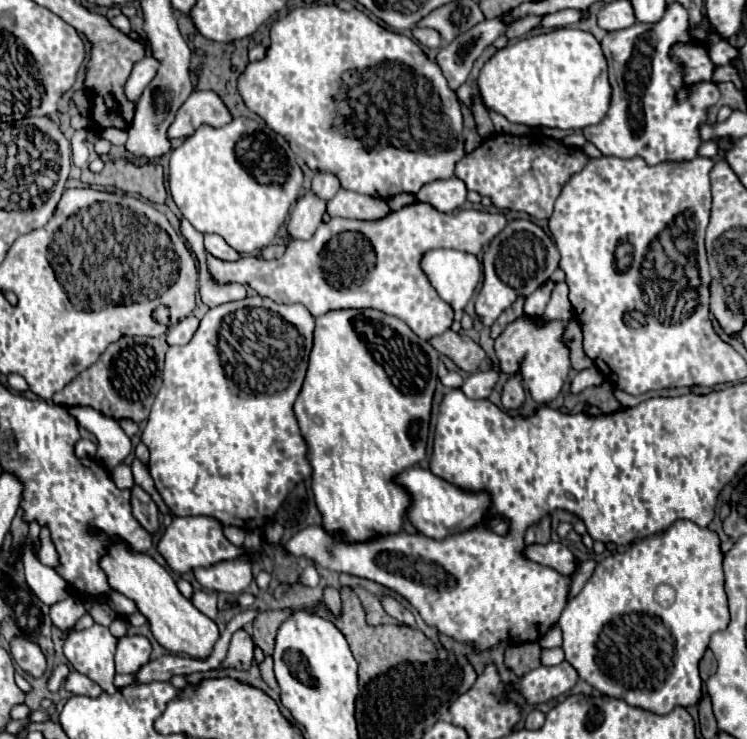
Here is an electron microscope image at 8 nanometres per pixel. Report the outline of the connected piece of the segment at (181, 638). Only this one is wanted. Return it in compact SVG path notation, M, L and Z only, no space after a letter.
M113 536L109 538L107 552L99 560L101 570L105 572L111 590L127 596L135 602L137 610L147 618L155 640L175 652L187 654L191 658L207 658L213 650L213 644L219 638L219 630L211 618L201 614L191 600L187 600L179 590L169 572L157 564L151 556L135 552L125 540Z

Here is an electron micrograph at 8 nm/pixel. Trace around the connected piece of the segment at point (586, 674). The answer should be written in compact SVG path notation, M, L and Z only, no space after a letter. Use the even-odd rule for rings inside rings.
M677 520L673 526L669 526L663 534L657 534L657 536L651 536L651 538L643 538L639 542L633 542L623 554L613 554L605 560L601 560L593 572L593 576L587 580L587 584L583 586L583 590L571 598L565 606L565 610L561 612L557 624L563 632L563 652L565 652L565 660L579 672L579 678L589 682L593 688L597 688L599 692L607 694L607 696L613 696L613 698L621 698L625 700L627 704L631 706L637 706L637 708L643 708L643 710L649 710L653 714L667 714L671 712L675 706L695 706L699 702L699 698L702 697L703 681L699 678L699 660L701 656L705 654L707 650L707 644L709 644L709 638L711 634L719 632L719 630L725 630L727 628L727 622L729 622L729 610L727 610L727 596L725 596L725 590L723 590L723 568L721 568L721 562L723 562L723 554L719 550L719 538L715 532L711 532L709 528L699 528L695 526L693 522L689 520ZM659 582L667 582L671 584L675 590L677 590L677 600L673 606L669 608L663 608L659 606L651 594L653 594L653 588L659 584Z

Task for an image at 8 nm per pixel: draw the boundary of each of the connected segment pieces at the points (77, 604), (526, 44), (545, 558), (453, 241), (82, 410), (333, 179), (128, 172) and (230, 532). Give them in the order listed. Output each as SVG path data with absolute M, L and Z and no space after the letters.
M69 596L67 600L63 602L57 602L51 606L51 622L63 632L71 632L77 624L77 620L85 614L87 610L83 608L83 602L75 596Z
M557 28L547 34L521 38L515 44L497 50L481 68L477 86L483 104L489 110L505 116L509 122L525 124L529 128L547 126L561 130L581 130L585 126L603 120L611 98L611 86L607 80L607 62L603 58L599 42L593 38L593 34L575 28Z
M549 542L545 546L529 546L525 548L525 556L537 564L555 568L561 576L573 576L577 570L577 562L575 556L569 552L567 546L559 544L559 542Z
M413 202L403 206L397 212L389 212L381 220L349 220L349 218L331 218L329 222L321 222L313 238L297 240L283 234L285 254L275 260L261 260L257 256L241 256L235 262L223 262L207 254L207 270L217 284L247 284L259 296L269 298L277 304L303 304L313 316L321 316L329 310L337 308L375 308L385 314L401 318L411 330L423 338L431 340L445 330L451 328L453 310L447 306L431 288L425 274L419 270L419 258L423 252L433 248L455 248L471 254L479 254L501 230L507 226L507 216L501 212L481 212L481 210L459 210L445 214L433 208L427 202Z
M71 406L69 414L79 422L81 428L97 436L97 458L107 470L113 470L133 450L131 440L119 428L117 420L107 418L105 414L89 406Z
M317 172L315 178L313 178L313 192L315 192L319 198L323 198L323 200L333 198L339 188L341 188L341 182L339 182L339 178L337 178L335 174L331 174L331 172L325 172L325 174L323 174L323 172Z
M109 160L99 174L85 170L81 174L81 180L91 186L119 186L127 194L141 194L143 198L155 202L163 202L167 196L163 184L163 168L155 162L135 166L125 160Z
M225 526L225 528L223 528L223 534L225 534L225 538L227 538L231 544L235 544L235 546L241 546L243 540L245 540L245 532L243 532L241 528L237 528L237 526Z

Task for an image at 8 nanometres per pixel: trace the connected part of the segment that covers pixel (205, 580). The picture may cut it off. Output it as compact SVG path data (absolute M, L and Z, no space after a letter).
M235 560L235 562L219 562L209 568L199 568L195 570L195 578L203 588L227 594L241 594L249 588L253 574L249 562Z

